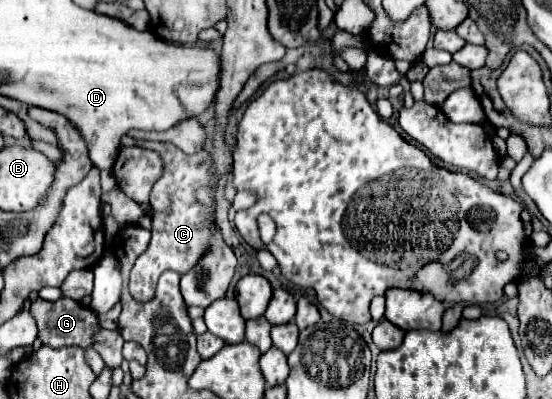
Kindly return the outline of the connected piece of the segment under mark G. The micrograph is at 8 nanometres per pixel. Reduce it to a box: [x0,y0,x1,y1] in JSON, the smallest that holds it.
[29,298,99,348]

